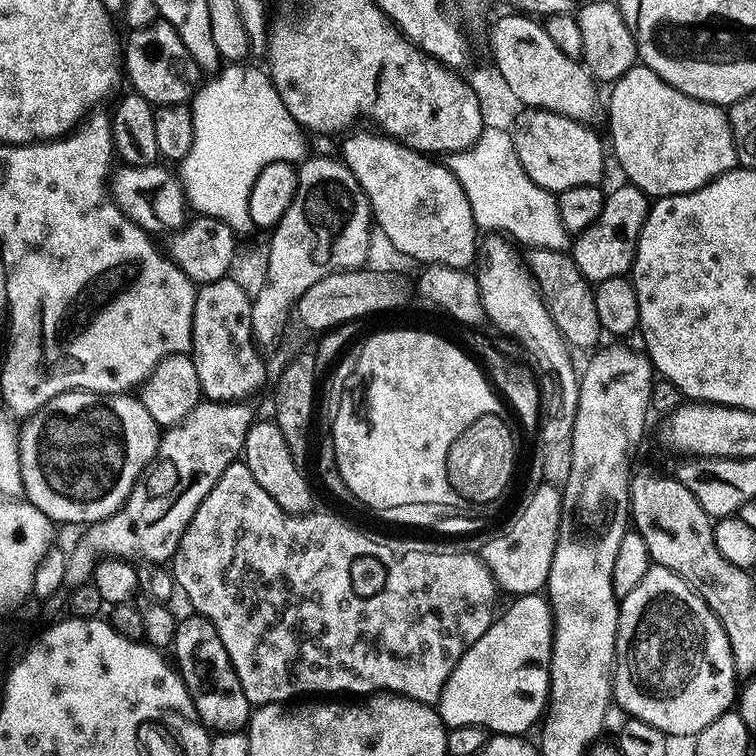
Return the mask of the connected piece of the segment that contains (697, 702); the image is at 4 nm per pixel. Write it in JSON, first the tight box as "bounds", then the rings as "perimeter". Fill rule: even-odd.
{"bounds":[612,566,738,738],"perimeter":[[[650,566],[646,570],[646,578],[642,578],[642,582],[638,582],[638,586],[634,586],[634,590],[630,590],[630,594],[622,597],[618,607],[620,609],[620,621],[616,624],[616,659],[614,661],[612,690],[615,703],[620,703],[628,711],[627,715],[629,717],[662,730],[665,736],[669,738],[675,738],[675,736],[695,738],[699,732],[706,730],[706,726],[710,726],[710,722],[714,722],[714,718],[718,718],[722,713],[733,707],[738,696],[738,677],[734,670],[734,658],[730,650],[730,642],[726,638],[724,628],[718,622],[718,618],[710,610],[710,606],[706,606],[703,598],[681,576],[674,574],[669,568]]]}

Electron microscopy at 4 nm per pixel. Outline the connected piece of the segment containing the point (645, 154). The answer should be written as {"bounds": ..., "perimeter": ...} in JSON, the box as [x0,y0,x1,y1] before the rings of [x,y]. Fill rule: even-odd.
{"bounds":[606,62,737,198],"perimeter":[[[642,62],[626,70],[626,74],[622,74],[611,88],[612,93],[606,96],[608,130],[612,134],[611,155],[612,152],[616,155],[616,160],[624,171],[623,179],[636,188],[641,188],[649,198],[693,192],[737,167],[732,127],[727,111],[721,105],[708,104],[705,100],[695,100],[682,94],[682,90],[670,86],[654,69]]]}

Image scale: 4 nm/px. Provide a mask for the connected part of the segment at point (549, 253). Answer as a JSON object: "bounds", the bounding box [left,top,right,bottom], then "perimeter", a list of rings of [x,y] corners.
{"bounds":[527,248,602,349],"perimeter":[[[533,248],[529,253],[527,265],[536,279],[540,297],[544,299],[544,304],[550,310],[558,330],[564,335],[569,349],[595,349],[601,343],[602,329],[598,322],[598,306],[594,306],[594,288],[584,277],[582,270],[578,270],[571,255],[567,251]]]}

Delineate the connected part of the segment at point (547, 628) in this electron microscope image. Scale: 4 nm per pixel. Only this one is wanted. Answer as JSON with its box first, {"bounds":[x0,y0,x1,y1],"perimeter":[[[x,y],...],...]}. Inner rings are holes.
{"bounds":[438,594,552,736],"perimeter":[[[529,594],[513,599],[513,604],[505,610],[504,613],[497,615],[492,621],[492,625],[486,630],[486,634],[482,634],[482,638],[478,638],[478,642],[474,642],[468,648],[464,649],[462,658],[454,666],[454,670],[450,674],[450,678],[446,682],[446,686],[440,692],[438,701],[438,711],[441,720],[444,721],[448,728],[457,728],[458,726],[482,726],[488,729],[492,734],[503,734],[505,736],[514,736],[517,734],[527,733],[527,728],[532,723],[541,719],[542,713],[545,711],[546,705],[549,703],[549,668],[551,666],[552,652],[552,609],[545,597],[540,594]]]}

